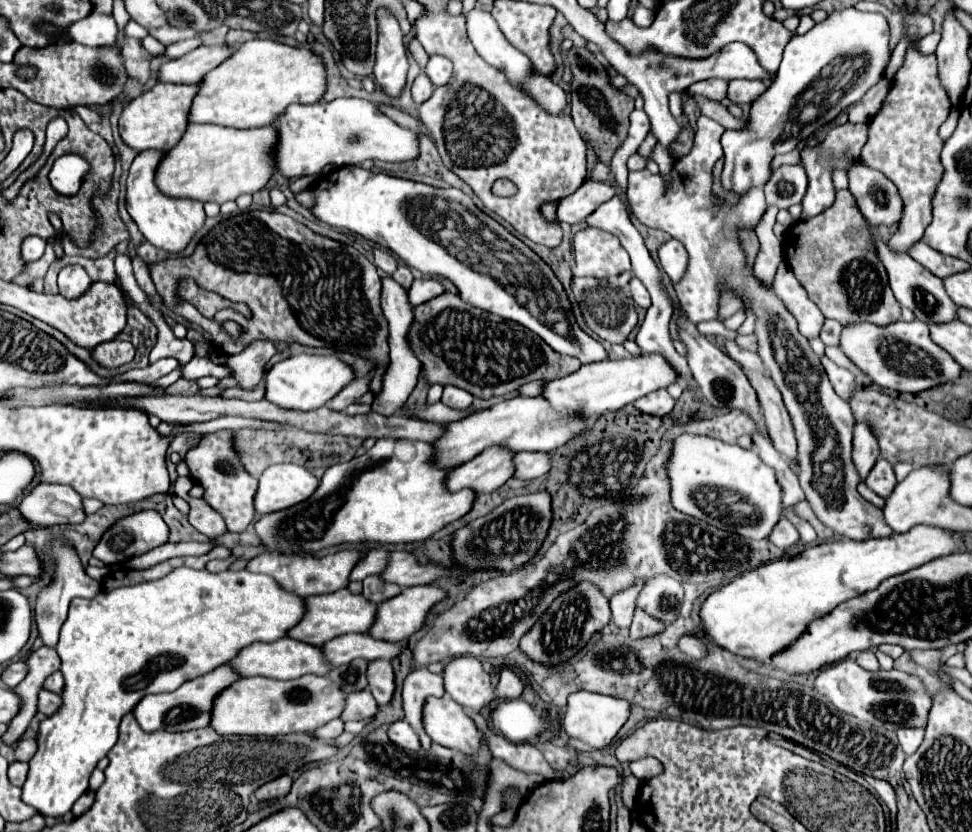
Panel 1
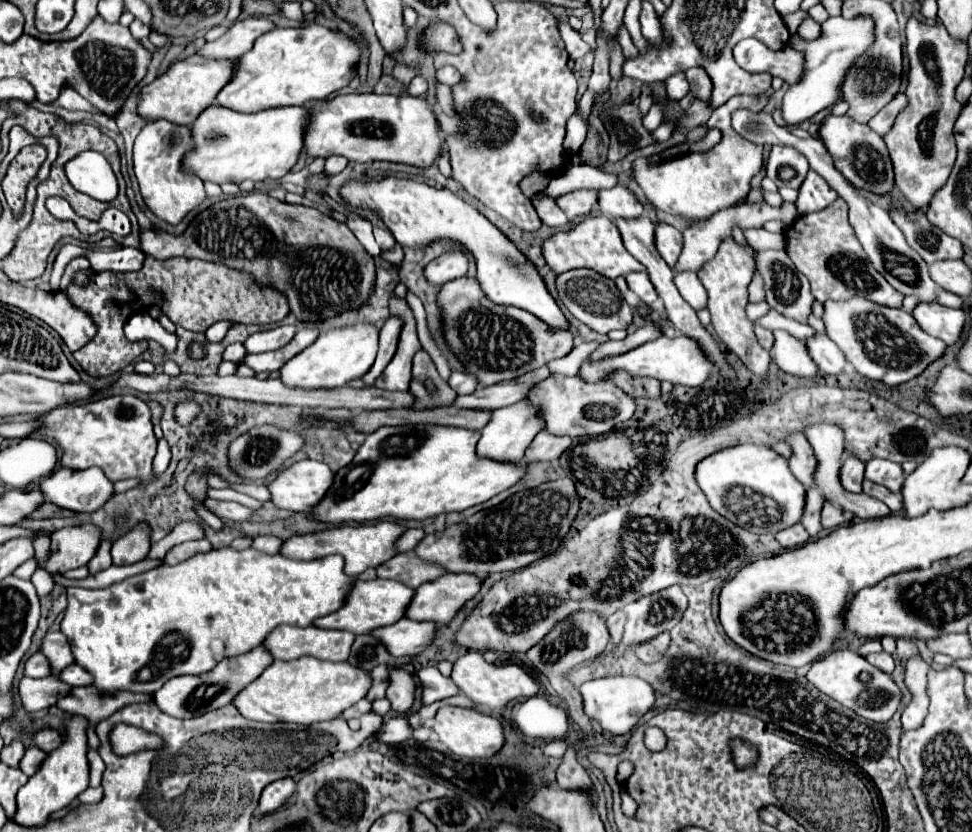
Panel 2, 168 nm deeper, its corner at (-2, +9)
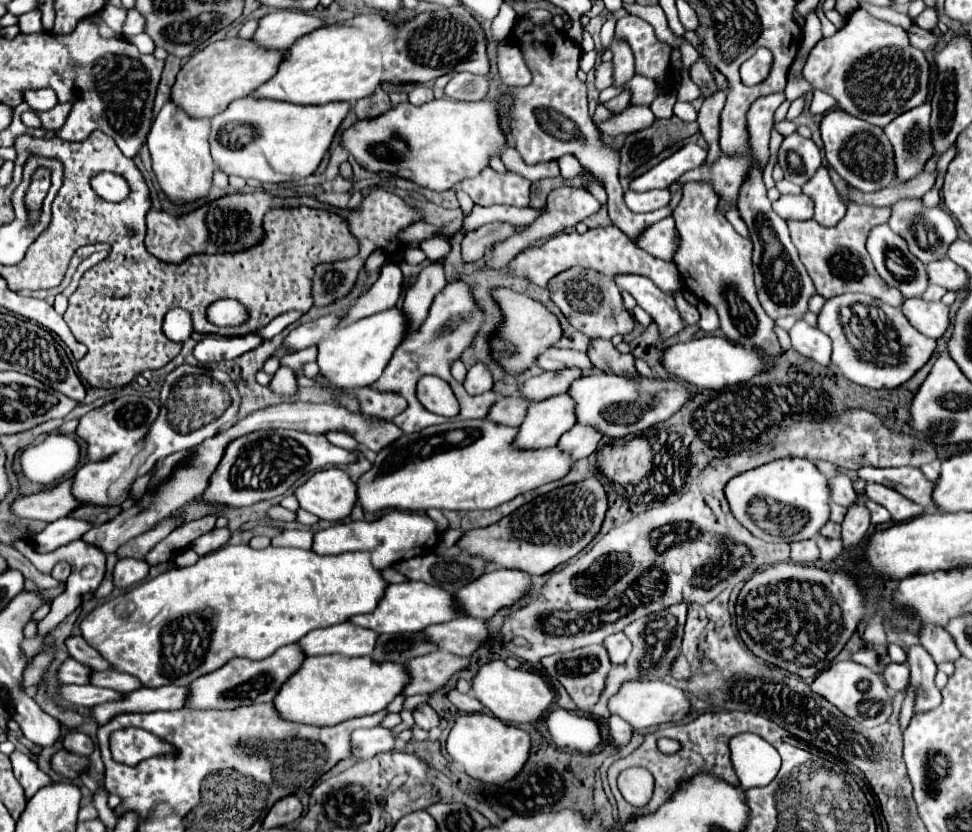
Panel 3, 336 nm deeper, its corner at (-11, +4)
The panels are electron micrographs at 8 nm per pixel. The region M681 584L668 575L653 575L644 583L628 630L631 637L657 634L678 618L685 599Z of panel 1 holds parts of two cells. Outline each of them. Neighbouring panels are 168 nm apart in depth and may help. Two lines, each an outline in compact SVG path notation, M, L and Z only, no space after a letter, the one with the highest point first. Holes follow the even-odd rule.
M653 575L644 583L636 607L668 625L678 618L685 597L683 585L668 575Z
M636 607L628 631L631 637L638 639L657 634L665 628L666 625L662 620L654 619L653 616L642 611L642 608Z

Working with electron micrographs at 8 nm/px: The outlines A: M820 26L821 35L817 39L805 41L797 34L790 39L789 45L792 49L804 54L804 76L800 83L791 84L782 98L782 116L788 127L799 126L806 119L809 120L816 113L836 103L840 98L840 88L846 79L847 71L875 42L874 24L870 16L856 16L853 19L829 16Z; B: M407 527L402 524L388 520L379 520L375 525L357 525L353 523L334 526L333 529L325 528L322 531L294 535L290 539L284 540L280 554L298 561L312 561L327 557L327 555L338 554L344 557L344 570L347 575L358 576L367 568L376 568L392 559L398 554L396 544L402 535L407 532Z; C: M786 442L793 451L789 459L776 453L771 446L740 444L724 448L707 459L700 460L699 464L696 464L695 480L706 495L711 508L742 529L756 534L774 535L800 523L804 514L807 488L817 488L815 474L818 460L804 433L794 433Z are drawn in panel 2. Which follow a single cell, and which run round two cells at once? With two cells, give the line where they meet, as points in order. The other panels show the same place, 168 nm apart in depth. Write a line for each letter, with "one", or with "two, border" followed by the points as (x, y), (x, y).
A: one
B: one
C: two, border (788, 459), (792, 474), (808, 487)

